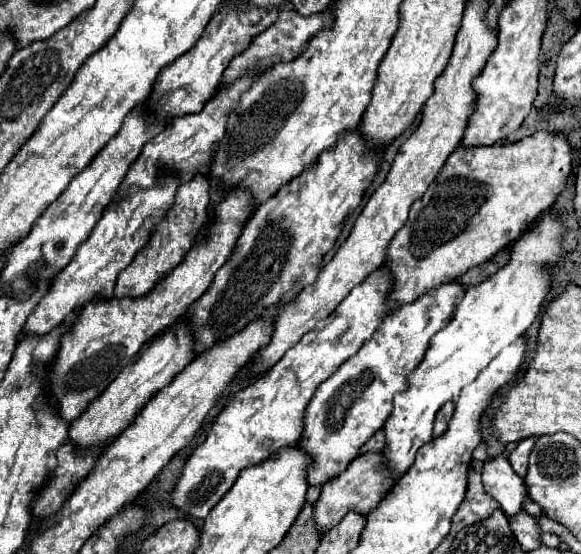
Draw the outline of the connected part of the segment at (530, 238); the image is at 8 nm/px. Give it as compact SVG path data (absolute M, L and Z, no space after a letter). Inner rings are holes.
M550 215L542 217L542 221L514 245L508 265L484 283L468 287L452 321L430 339L422 363L408 375L408 389L394 397L394 409L384 423L386 445L382 453L396 481L410 469L418 449L432 441L432 425L438 409L446 401L458 399L462 387L472 383L504 347L532 325L550 289L550 275L544 265L562 259L560 243L564 233L560 221Z

